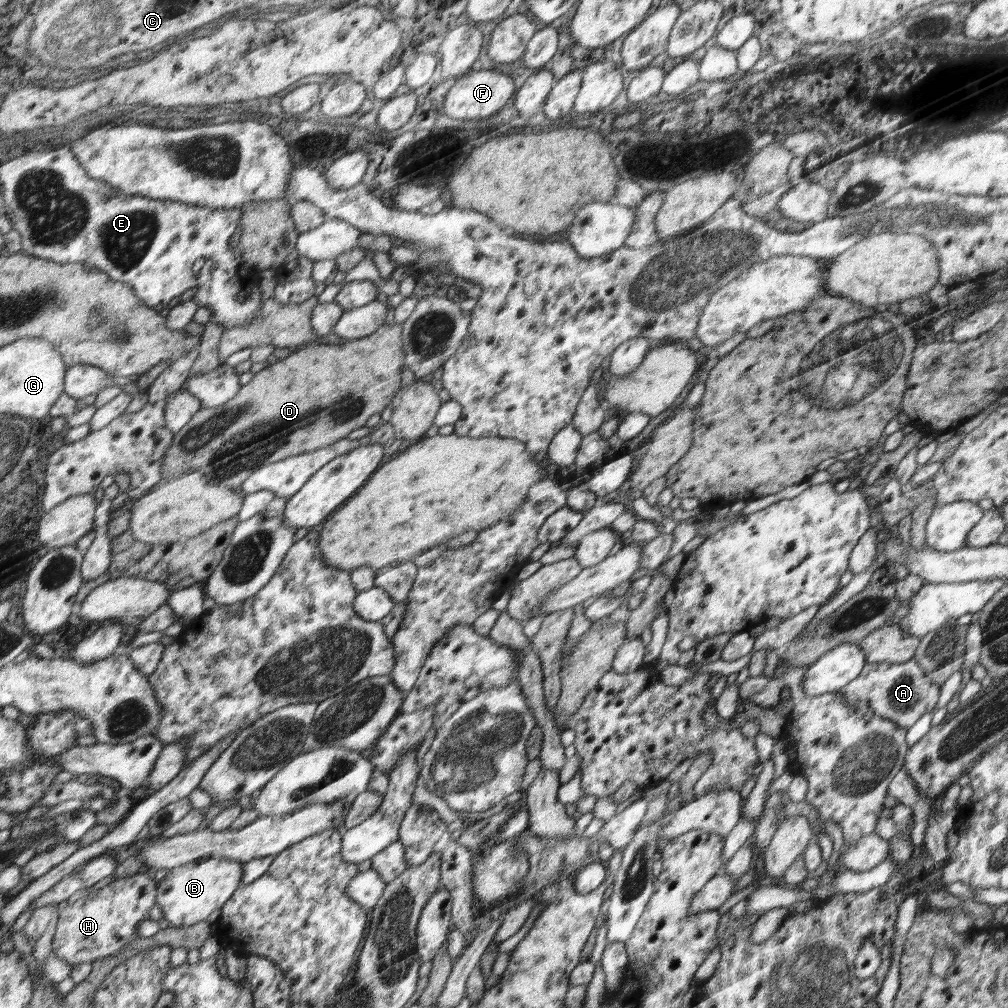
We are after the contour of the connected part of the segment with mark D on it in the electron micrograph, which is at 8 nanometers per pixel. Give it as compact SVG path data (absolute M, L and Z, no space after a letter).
M385 324L374 334L363 339L347 340L343 345L304 346L255 374L243 392L228 404L218 408L202 408L192 422L176 435L171 450L164 457L166 479L201 469L212 484L239 490L258 468L327 447L347 438L346 434L350 434L348 430L366 426L372 416L381 414L391 404L394 392L400 389L400 372L404 366L402 325Z

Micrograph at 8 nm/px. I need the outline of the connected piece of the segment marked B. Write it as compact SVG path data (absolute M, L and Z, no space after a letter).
M222 857L202 859L172 870L159 884L158 890L157 902L163 910L164 919L174 927L194 926L208 920L210 914L226 906L238 888L244 885L242 880L246 873L247 862Z

